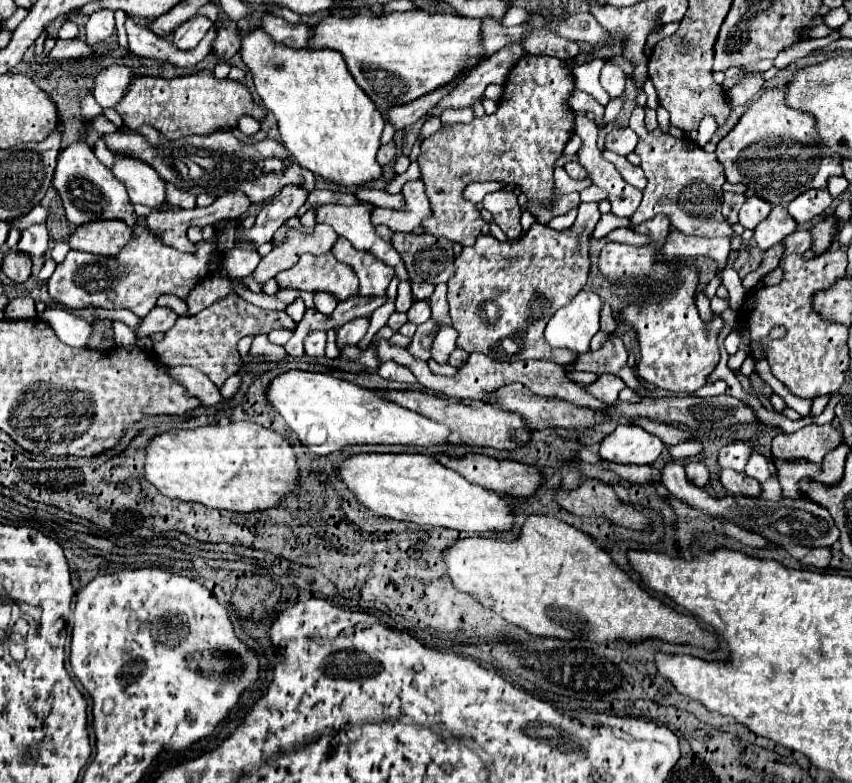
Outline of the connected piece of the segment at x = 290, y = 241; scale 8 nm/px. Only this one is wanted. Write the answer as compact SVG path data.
M318 223L312 233L302 233L300 229L290 227L284 243L280 243L280 247L276 247L274 251L270 251L268 255L264 255L260 259L252 277L258 285L264 285L268 279L276 277L280 271L290 269L300 259L300 255L304 255L304 253L322 255L322 253L330 251L338 237L332 231L332 227L328 227L326 224Z

